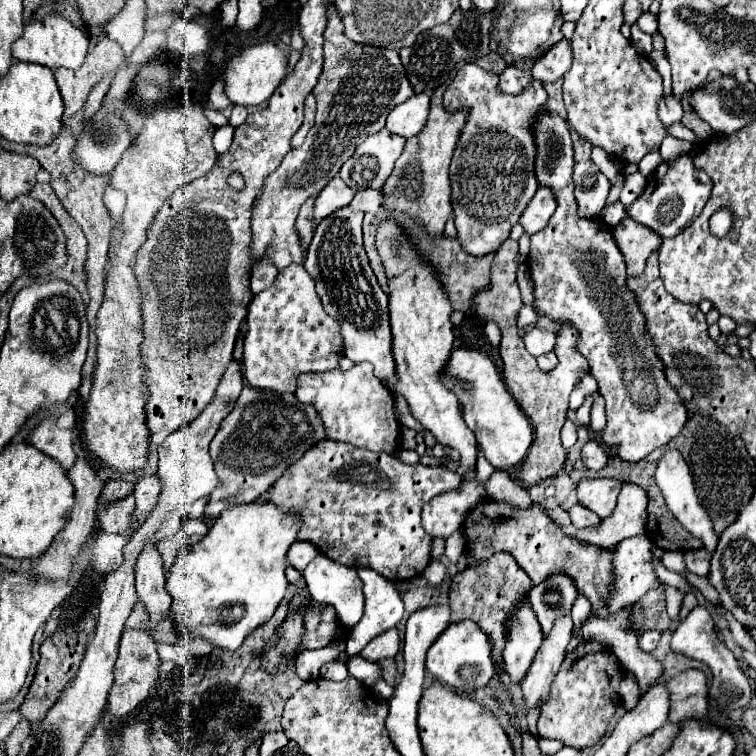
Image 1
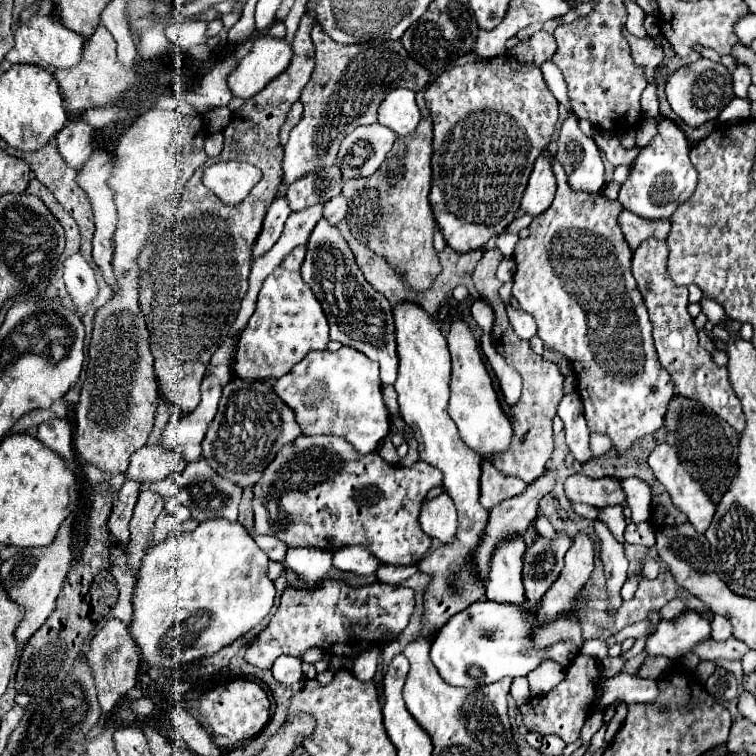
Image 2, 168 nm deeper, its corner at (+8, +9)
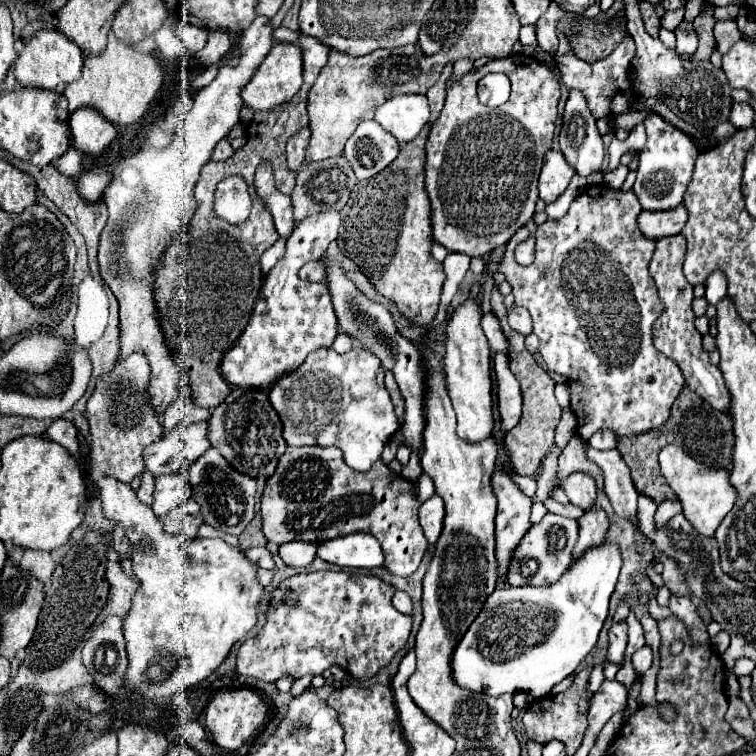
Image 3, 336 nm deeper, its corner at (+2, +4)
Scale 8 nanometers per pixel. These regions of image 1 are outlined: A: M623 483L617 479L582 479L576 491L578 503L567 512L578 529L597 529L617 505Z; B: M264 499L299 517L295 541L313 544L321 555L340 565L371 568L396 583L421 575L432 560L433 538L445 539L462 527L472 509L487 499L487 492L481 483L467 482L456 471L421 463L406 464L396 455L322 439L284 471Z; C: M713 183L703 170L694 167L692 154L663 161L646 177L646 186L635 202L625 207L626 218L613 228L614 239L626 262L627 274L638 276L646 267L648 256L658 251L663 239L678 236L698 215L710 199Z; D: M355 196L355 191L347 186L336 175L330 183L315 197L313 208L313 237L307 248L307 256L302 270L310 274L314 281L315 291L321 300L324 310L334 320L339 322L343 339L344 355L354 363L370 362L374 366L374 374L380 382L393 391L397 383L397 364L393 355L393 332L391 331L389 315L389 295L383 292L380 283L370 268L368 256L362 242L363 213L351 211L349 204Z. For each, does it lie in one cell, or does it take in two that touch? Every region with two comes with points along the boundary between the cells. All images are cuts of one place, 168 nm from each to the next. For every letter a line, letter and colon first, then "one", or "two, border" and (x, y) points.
A: two, border (578, 503), (593, 511), (601, 519)
B: two, border (463, 479), (454, 489), (443, 491), (433, 497), (420, 510), (421, 525), (433, 537)
C: two, border (627, 215), (653, 229), (662, 239)
D: two, border (348, 206), (346, 205), (336, 210), (314, 229)

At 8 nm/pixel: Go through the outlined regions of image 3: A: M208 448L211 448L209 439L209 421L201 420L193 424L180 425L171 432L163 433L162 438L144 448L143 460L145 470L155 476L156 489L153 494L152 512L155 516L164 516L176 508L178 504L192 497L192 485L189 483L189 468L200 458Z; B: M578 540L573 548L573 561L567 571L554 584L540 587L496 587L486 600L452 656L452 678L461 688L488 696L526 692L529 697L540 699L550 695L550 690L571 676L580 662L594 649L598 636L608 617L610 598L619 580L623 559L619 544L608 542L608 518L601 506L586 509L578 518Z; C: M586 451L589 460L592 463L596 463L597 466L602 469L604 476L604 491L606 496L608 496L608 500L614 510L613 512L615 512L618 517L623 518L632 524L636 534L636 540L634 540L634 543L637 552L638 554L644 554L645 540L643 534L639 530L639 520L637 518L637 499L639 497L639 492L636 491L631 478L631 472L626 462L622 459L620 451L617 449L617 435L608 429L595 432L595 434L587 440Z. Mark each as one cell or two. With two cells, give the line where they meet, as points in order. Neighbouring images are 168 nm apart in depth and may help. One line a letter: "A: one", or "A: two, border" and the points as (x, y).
A: two, border (188, 469), (180, 469), (171, 474), (158, 475), (155, 478)
B: two, border (606, 540), (604, 539), (596, 545), (589, 547), (581, 555), (573, 559)
C: two, border (587, 445), (600, 450), (616, 449)

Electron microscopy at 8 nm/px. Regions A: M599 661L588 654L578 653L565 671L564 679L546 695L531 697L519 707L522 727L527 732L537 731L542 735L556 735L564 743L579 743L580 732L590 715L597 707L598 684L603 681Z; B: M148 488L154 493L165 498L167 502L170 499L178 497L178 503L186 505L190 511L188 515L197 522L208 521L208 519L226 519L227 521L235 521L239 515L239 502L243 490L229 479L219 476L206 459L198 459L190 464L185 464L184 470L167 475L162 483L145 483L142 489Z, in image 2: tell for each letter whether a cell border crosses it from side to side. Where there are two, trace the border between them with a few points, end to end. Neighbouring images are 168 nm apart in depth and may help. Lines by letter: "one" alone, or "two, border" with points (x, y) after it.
A: one
B: one

